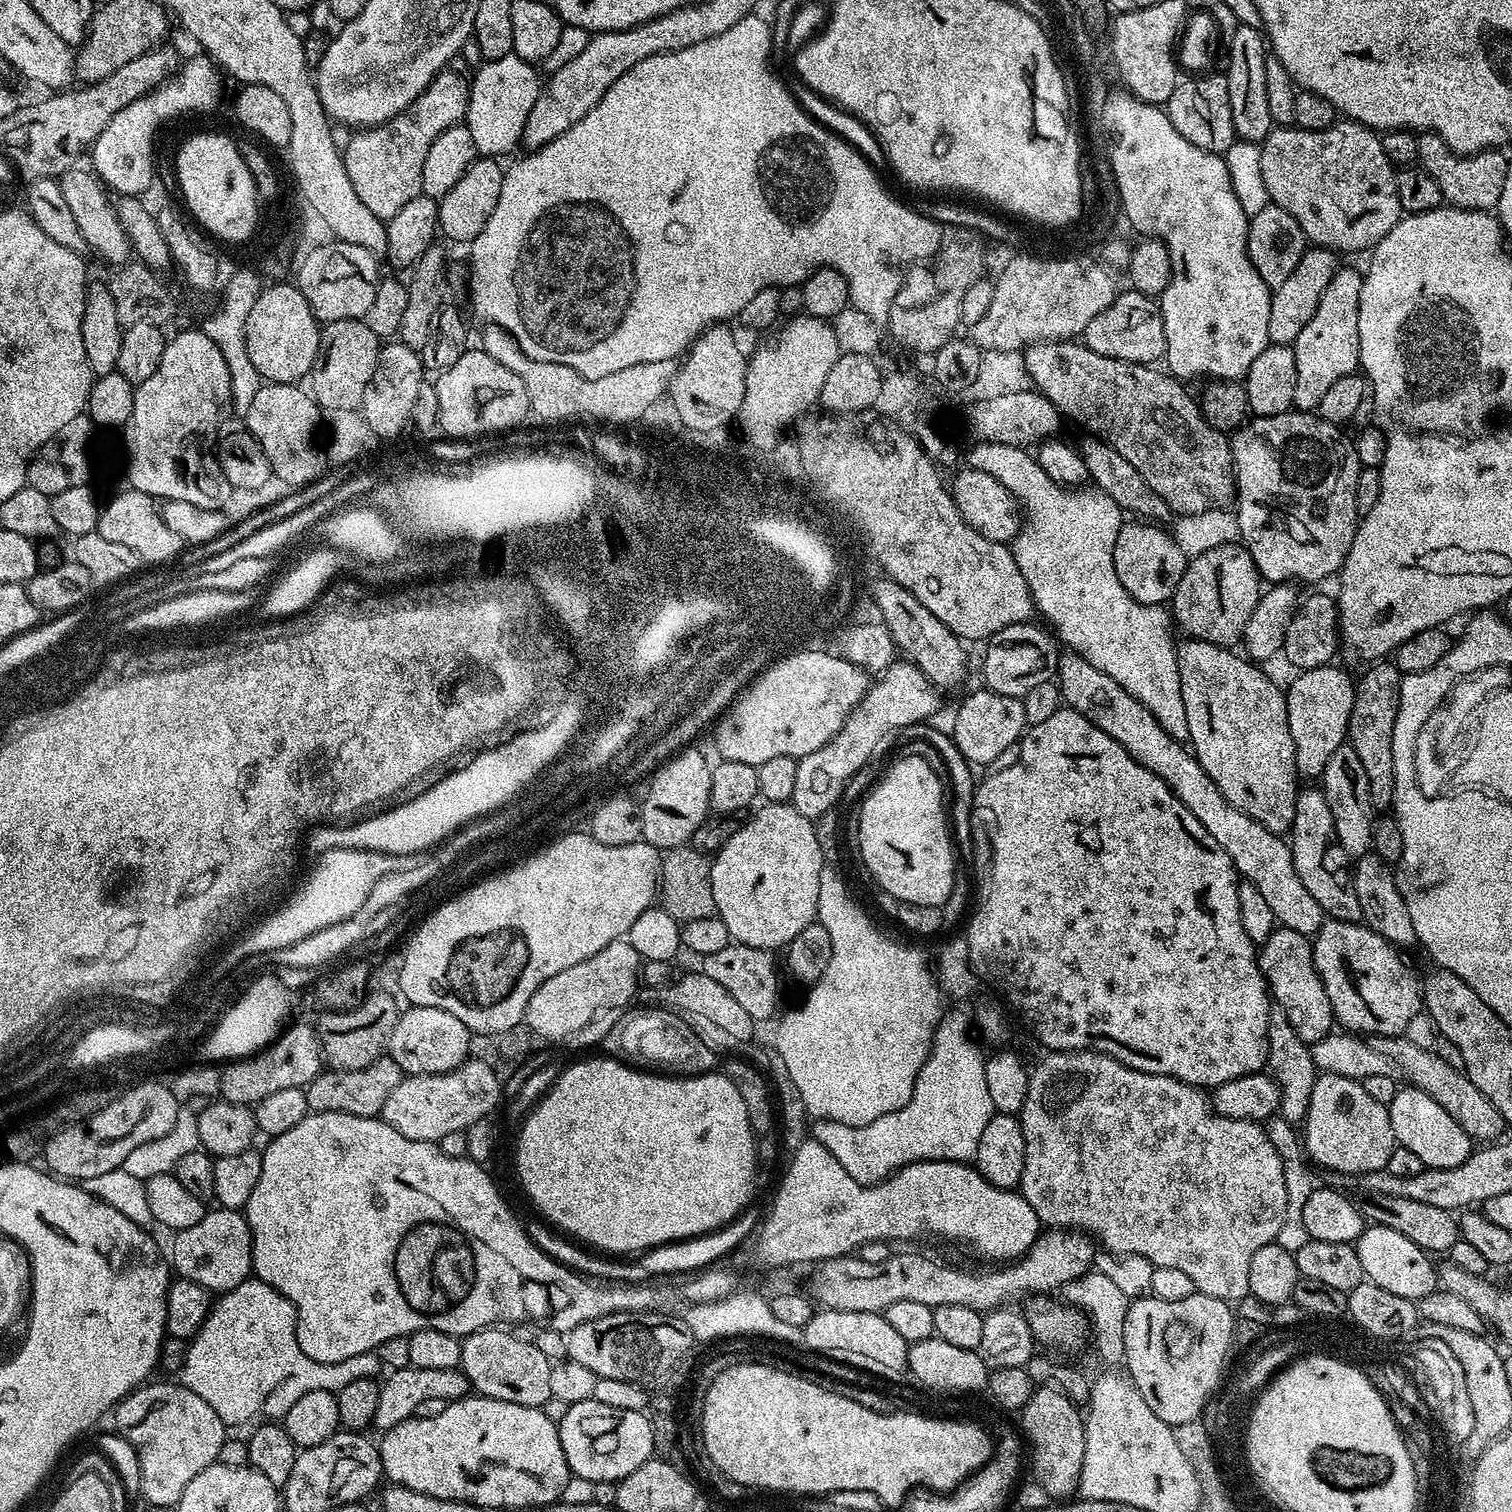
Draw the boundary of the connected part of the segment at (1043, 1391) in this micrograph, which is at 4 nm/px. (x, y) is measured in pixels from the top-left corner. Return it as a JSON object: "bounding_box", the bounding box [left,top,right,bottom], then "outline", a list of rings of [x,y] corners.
{"bounding_box":[1018,1387,1084,1498],"outline":[[[1037,1387],[1032,1396],[1026,1402],[1026,1406],[1018,1413],[1019,1431],[1026,1441],[1027,1447],[1032,1447],[1032,1472],[1034,1480],[1042,1486],[1042,1490],[1048,1492],[1052,1498],[1068,1498],[1080,1487],[1080,1475],[1082,1474],[1082,1462],[1084,1461],[1084,1421],[1081,1409],[1066,1394],[1058,1390]]]}

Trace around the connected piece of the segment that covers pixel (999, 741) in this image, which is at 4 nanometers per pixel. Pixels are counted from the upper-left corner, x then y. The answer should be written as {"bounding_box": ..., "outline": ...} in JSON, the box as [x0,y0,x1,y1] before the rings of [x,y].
{"bounding_box":[950,690,1026,766],"outline":[[[989,690],[981,691],[970,693],[961,702],[960,709],[952,720],[952,728],[950,727],[953,742],[972,766],[985,766],[993,762],[1006,746],[1019,741],[1026,731],[1023,699],[1007,697],[1006,694]]]}

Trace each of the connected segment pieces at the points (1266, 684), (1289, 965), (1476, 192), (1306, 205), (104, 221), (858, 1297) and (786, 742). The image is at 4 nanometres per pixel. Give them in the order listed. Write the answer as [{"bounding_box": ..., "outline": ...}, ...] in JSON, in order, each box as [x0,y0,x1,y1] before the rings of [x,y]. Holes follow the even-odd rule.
[{"bounding_box":[1176,638,1298,834],"outline":[[[1191,638],[1181,639],[1176,645],[1178,678],[1182,682],[1182,706],[1186,706],[1187,743],[1202,770],[1210,774],[1214,786],[1218,786],[1220,793],[1232,806],[1254,818],[1254,822],[1266,826],[1266,830],[1284,834],[1294,822],[1298,791],[1294,738],[1290,738],[1286,692],[1260,669],[1263,667],[1257,666],[1239,651],[1232,651],[1236,650]]]},{"bounding_box":[1258,926,1334,1046],"outline":[[[1276,926],[1264,944],[1259,945],[1258,959],[1275,1007],[1290,1018],[1290,1026],[1294,1026],[1298,1038],[1311,1046],[1329,1036],[1334,1031],[1334,1017],[1330,998],[1326,998],[1324,983],[1316,969],[1311,939]]]},{"bounding_box":[1416,130,1510,212],"outline":[[[1427,130],[1421,131],[1417,135],[1416,141],[1418,142],[1418,164],[1419,167],[1426,170],[1426,174],[1430,174],[1430,178],[1434,178],[1434,182],[1438,182],[1438,190],[1442,190],[1445,201],[1453,208],[1465,208],[1466,210],[1474,210],[1475,212],[1492,212],[1497,207],[1502,198],[1502,186],[1506,186],[1506,170],[1510,167],[1510,160],[1503,156],[1503,151],[1489,150],[1486,152],[1475,152],[1473,156],[1459,156],[1454,150],[1450,150],[1450,146],[1446,146],[1446,142],[1436,132]]]},{"bounding_box":[1260,118,1403,253],"outline":[[[1347,118],[1337,120],[1326,130],[1310,131],[1305,128],[1298,128],[1295,125],[1283,125],[1273,127],[1267,138],[1260,143],[1260,157],[1262,158],[1262,180],[1266,183],[1266,190],[1269,201],[1278,206],[1282,206],[1287,213],[1300,226],[1307,237],[1309,243],[1315,247],[1329,248],[1339,253],[1358,252],[1360,250],[1369,251],[1374,248],[1377,242],[1381,241],[1394,228],[1397,222],[1402,218],[1403,208],[1398,202],[1396,170],[1393,164],[1386,157],[1386,152],[1382,148],[1380,136],[1371,128],[1366,127],[1362,123]]]},{"bounding_box":[58,166,133,266],"outline":[[[77,166],[66,170],[58,178],[62,198],[70,206],[70,214],[74,214],[74,222],[84,238],[84,243],[89,249],[93,248],[106,263],[119,266],[129,263],[133,255],[132,243],[128,240],[126,230],[122,230],[122,222],[116,213],[113,197],[108,197],[109,191],[101,183],[95,171]],[[88,171],[88,172],[87,172]]]},{"bounding_box":[811,1228,1098,1314],"outline":[[[1054,1228],[1051,1230],[1041,1231],[1040,1235],[1036,1237],[1036,1241],[1029,1246],[1027,1252],[1020,1257],[1019,1260],[1009,1263],[1007,1266],[1001,1267],[1002,1270],[994,1270],[992,1272],[968,1272],[966,1270],[958,1270],[952,1266],[946,1264],[940,1264],[922,1254],[916,1252],[902,1252],[900,1254],[890,1254],[885,1262],[879,1262],[878,1264],[870,1264],[865,1260],[861,1259],[859,1256],[850,1255],[850,1256],[839,1256],[838,1258],[823,1260],[820,1263],[815,1265],[815,1272],[812,1276],[812,1292],[811,1295],[821,1304],[825,1309],[836,1309],[836,1310],[845,1310],[847,1313],[883,1313],[886,1309],[889,1308],[890,1304],[893,1302],[921,1302],[925,1303],[931,1308],[937,1308],[939,1305],[960,1305],[960,1306],[970,1306],[971,1309],[978,1310],[981,1314],[986,1314],[992,1311],[995,1308],[1007,1307],[1011,1305],[1012,1300],[1016,1300],[1019,1296],[1028,1296],[1031,1292],[1044,1292],[1040,1294],[1052,1294],[1055,1293],[1059,1288],[1066,1282],[1071,1280],[1077,1280],[1079,1276],[1085,1276],[1087,1272],[1093,1267],[1092,1264],[1096,1260],[1096,1252],[1098,1253],[1097,1245],[1094,1243],[1091,1236],[1079,1231],[1079,1230],[1069,1230],[1066,1228]]]},{"bounding_box":[715,652,870,764],"outline":[[[796,652],[793,656],[781,655],[779,659],[768,665],[739,696],[732,702],[731,709],[720,716],[718,723],[715,725],[716,730],[716,748],[720,751],[718,754],[720,760],[729,760],[730,762],[746,762],[747,764],[761,764],[767,762],[770,758],[782,758],[783,756],[795,756],[797,758],[806,754],[814,754],[814,750],[818,750],[822,746],[826,746],[826,742],[830,742],[830,738],[834,738],[834,734],[838,734],[838,730],[842,730],[842,726],[846,722],[848,715],[854,710],[854,706],[858,706],[858,702],[868,693],[870,687],[869,673],[865,672],[858,664],[851,664],[849,660],[844,659],[839,654],[831,656],[828,652]]]}]

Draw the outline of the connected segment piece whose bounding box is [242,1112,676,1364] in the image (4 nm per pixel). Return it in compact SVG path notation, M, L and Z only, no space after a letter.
M309 1112L306 1118L302 1118L302 1122L298 1122L298 1126L286 1130L286 1134L271 1137L267 1143L262 1148L262 1174L258 1174L258 1186L254 1186L254 1194L250 1194L250 1202L242 1210L252 1235L252 1271L255 1279L274 1286L278 1294L285 1296L296 1307L298 1346L302 1346L302 1354L306 1354L306 1358L314 1358L314 1362L346 1362L346 1358L354 1358L354 1354L376 1352L390 1338L409 1337L413 1332L427 1328L463 1338L471 1332L479 1332L481 1328L516 1326L512 1324L529 1320L552 1332L567 1334L574 1330L574 1326L582 1326L582 1322L587 1320L597 1320L615 1312L659 1312L676 1300L674 1289L659 1288L656 1282L624 1282L619 1286L587 1284L566 1265L547 1256L528 1237L527 1230L508 1209L503 1194L488 1177L487 1167L475 1164L467 1156L450 1158L450 1154L442 1154L439 1143L431 1140L406 1138L406 1134L398 1134L398 1130L394 1130L394 1126L387 1124L380 1116Z

